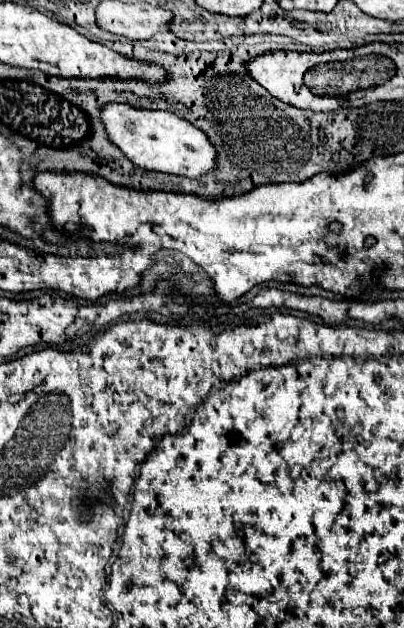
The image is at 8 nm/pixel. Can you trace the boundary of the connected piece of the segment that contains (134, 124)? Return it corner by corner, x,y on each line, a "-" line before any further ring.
108,104
102,108
102,122
110,140
142,170
186,178
200,178
216,170
216,148
210,138
200,128
172,112
132,110
124,104

